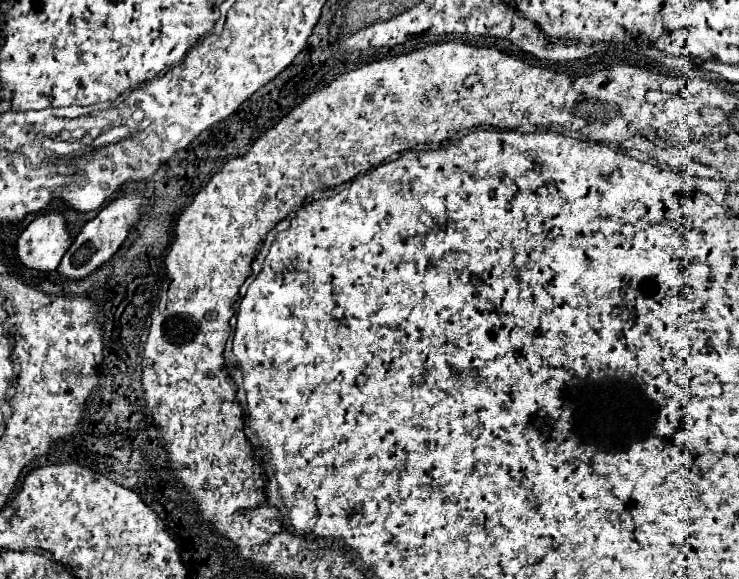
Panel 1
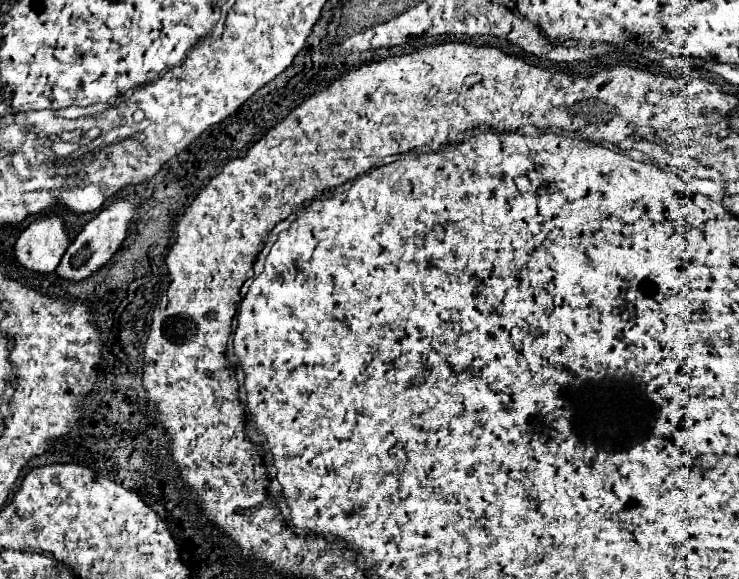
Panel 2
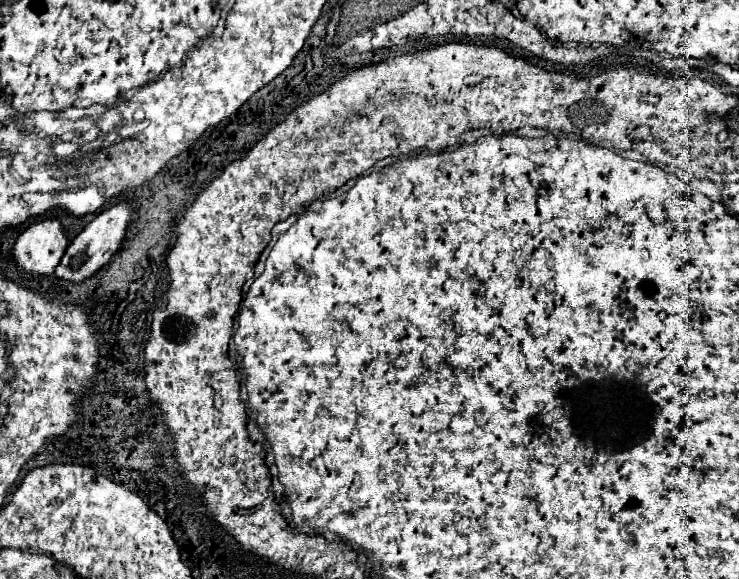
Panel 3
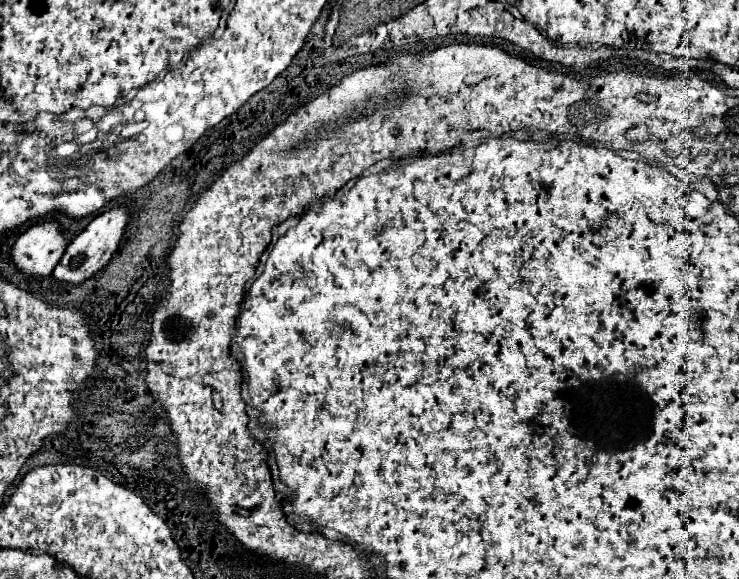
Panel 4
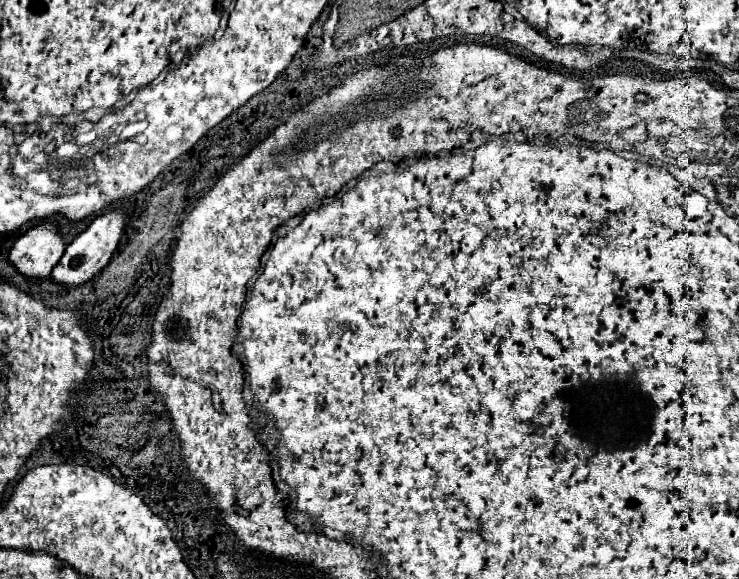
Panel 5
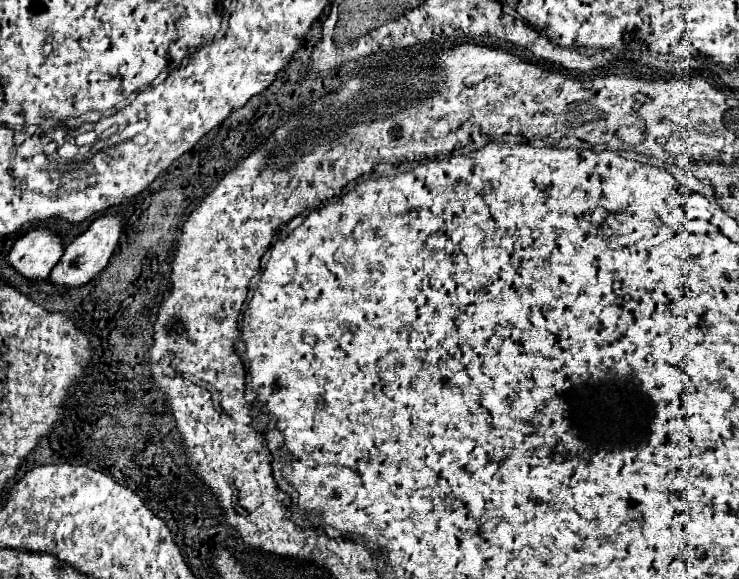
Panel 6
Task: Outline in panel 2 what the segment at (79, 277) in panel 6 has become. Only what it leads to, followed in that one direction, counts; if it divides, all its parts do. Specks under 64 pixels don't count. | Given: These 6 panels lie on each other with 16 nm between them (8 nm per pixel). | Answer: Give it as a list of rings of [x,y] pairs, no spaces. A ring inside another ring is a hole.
[[[128,196],[122,198],[118,202],[114,202],[112,206],[108,206],[106,210],[102,210],[92,222],[88,222],[84,226],[84,230],[72,240],[72,244],[68,246],[66,254],[62,256],[62,262],[56,268],[56,274],[64,280],[72,280],[72,282],[80,282],[88,276],[92,276],[98,268],[102,268],[112,256],[114,252],[120,248],[122,240],[126,238],[126,230],[128,226],[134,222],[136,218],[136,210],[138,210],[138,198],[136,196]]]

